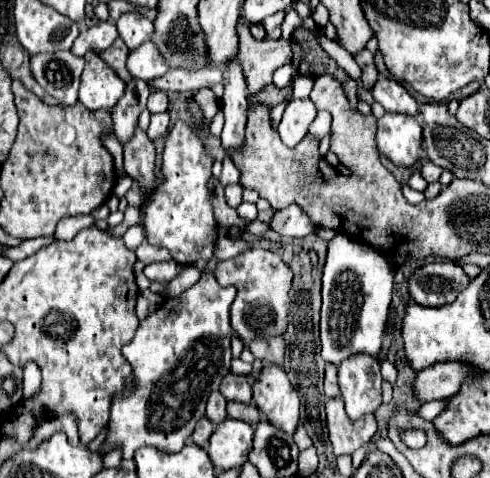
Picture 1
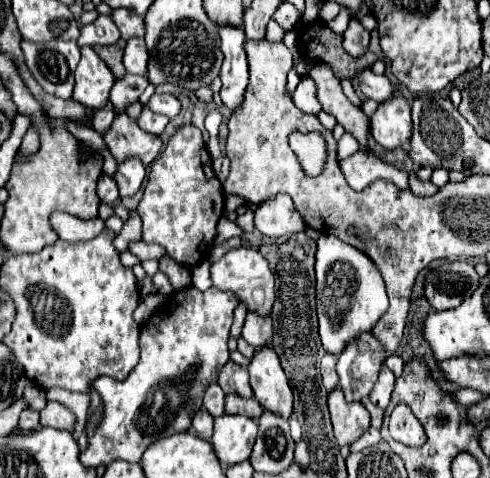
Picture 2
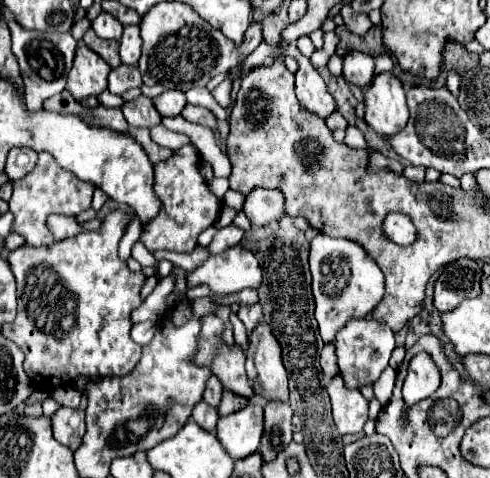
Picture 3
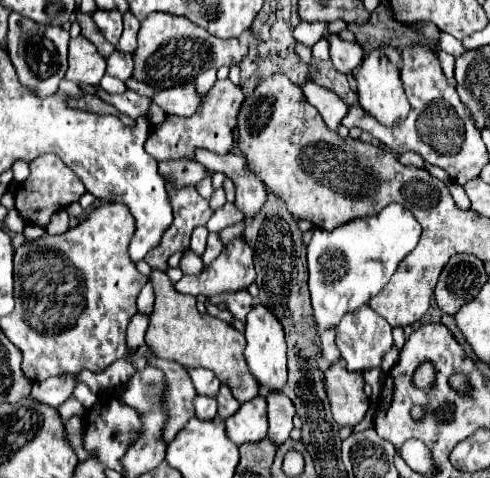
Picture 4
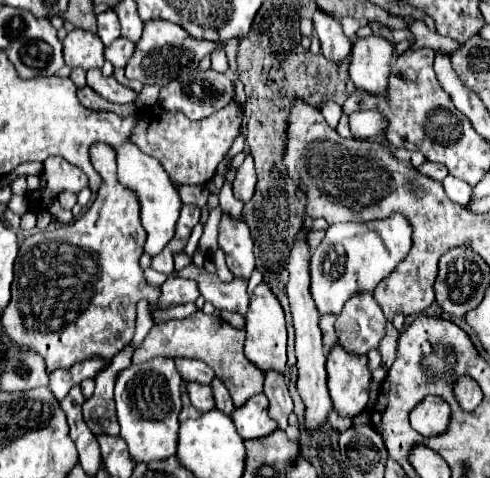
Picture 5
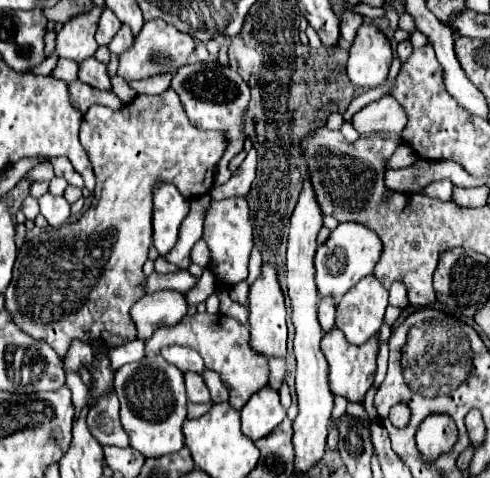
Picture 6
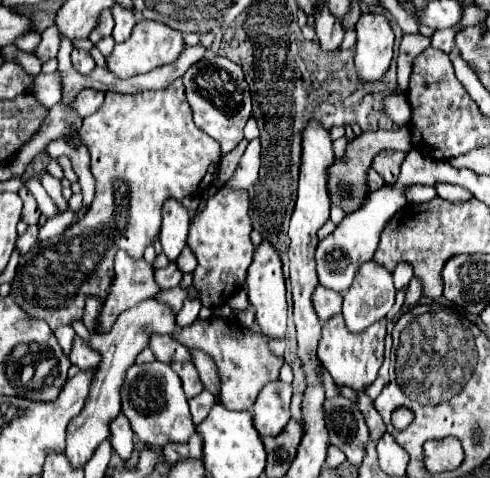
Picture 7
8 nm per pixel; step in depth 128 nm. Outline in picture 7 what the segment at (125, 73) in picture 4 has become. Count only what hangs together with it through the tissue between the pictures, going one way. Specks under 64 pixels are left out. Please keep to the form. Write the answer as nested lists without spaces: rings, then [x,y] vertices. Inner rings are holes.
[[[114,4],[110,8],[110,12],[114,16],[114,32],[112,32],[112,36],[114,36],[116,42],[124,42],[130,36],[134,24],[136,24],[136,14],[134,14],[134,10],[120,8],[120,4]]]

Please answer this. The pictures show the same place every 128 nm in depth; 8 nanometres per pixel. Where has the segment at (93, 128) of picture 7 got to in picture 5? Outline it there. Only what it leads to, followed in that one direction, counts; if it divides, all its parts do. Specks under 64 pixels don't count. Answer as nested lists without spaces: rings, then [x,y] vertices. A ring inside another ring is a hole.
[[[234,100],[200,122],[190,122],[182,112],[168,112],[156,104],[138,114],[138,122],[130,140],[144,154],[162,162],[162,168],[178,186],[202,186],[214,178],[216,166],[226,158],[234,138],[238,136],[242,122],[240,116],[242,110],[234,104]],[[92,144],[92,166],[102,176],[102,186],[94,204],[72,224],[50,226],[26,238],[20,244],[20,256],[16,258],[16,280],[12,282],[12,300],[2,312],[4,334],[20,348],[34,348],[44,360],[48,372],[56,368],[68,368],[92,356],[100,356],[106,362],[130,344],[136,328],[136,304],[147,300],[153,306],[160,296],[160,288],[146,282],[140,256],[144,254],[144,228],[140,224],[140,202],[130,188],[118,182],[116,174],[116,150],[110,144]]]

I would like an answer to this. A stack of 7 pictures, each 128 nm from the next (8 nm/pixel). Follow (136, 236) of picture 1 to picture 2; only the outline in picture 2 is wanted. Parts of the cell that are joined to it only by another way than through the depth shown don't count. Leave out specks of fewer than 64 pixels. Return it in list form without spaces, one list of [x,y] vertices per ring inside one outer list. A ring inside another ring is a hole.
[[[142,240],[130,244],[130,252],[136,254],[142,262],[144,262],[144,260],[160,260],[160,258],[166,256],[164,248],[160,248],[158,244],[146,244],[146,242],[142,242]]]

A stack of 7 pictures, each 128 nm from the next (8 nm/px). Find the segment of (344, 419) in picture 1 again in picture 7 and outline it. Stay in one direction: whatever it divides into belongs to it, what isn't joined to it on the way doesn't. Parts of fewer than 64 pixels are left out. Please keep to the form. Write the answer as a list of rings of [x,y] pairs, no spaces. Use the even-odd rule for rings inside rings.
[[[340,314],[332,316],[322,324],[322,338],[318,344],[318,358],[324,368],[330,372],[338,386],[348,386],[352,390],[362,392],[370,382],[374,382],[378,368],[384,356],[384,336],[386,336],[386,320],[378,320],[368,326],[364,332],[348,332],[344,318]]]

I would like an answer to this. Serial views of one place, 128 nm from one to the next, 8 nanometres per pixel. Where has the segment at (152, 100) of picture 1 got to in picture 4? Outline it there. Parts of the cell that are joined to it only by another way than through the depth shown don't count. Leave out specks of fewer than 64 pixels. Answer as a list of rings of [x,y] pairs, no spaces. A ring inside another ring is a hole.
[[[180,84],[180,88],[168,88],[154,94],[154,102],[166,114],[192,116],[200,104],[204,104],[204,96],[196,92],[196,84]]]

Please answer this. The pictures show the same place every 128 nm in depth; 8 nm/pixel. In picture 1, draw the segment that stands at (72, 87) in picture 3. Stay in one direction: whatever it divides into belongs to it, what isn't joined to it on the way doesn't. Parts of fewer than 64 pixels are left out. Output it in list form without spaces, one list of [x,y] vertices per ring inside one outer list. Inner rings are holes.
[[[86,52],[84,54],[86,66],[80,76],[80,92],[78,100],[88,108],[88,110],[110,110],[120,96],[124,94],[126,82],[122,82],[112,68],[108,68],[96,52]]]

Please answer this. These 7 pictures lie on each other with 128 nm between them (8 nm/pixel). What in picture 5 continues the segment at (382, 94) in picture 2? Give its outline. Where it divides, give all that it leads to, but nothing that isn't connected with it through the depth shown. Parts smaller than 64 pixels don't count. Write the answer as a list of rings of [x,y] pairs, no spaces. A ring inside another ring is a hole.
[[[316,8],[316,12],[314,12],[314,32],[318,34],[322,54],[328,60],[342,62],[350,56],[352,42],[344,36],[342,26],[334,16],[330,16],[330,14]]]

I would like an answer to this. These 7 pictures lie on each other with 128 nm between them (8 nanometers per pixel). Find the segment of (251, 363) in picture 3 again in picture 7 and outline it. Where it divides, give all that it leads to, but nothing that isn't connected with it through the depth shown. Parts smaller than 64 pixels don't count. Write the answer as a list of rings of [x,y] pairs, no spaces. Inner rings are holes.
[[[262,240],[254,250],[254,260],[248,268],[246,276],[246,292],[248,300],[256,310],[256,322],[260,332],[270,338],[284,338],[286,332],[286,286],[282,274],[282,260],[270,240]]]

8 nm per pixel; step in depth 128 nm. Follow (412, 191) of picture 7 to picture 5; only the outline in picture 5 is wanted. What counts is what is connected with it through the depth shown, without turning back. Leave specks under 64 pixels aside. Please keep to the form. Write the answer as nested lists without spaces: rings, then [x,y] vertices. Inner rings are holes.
[[[446,176],[442,180],[442,186],[444,186],[444,192],[448,194],[448,198],[456,204],[462,204],[466,206],[466,202],[470,202],[470,196],[472,196],[472,186],[468,186],[464,180],[456,180],[454,176]]]

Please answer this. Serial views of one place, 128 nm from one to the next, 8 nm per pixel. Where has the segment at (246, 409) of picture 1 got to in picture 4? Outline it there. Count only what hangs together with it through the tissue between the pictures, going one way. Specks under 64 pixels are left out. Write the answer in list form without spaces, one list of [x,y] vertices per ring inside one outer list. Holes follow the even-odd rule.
[[[226,384],[220,386],[216,400],[218,400],[218,416],[222,420],[226,420],[228,416],[232,416],[240,408],[240,404],[236,402],[236,398],[232,396],[232,392],[230,392],[230,388]]]

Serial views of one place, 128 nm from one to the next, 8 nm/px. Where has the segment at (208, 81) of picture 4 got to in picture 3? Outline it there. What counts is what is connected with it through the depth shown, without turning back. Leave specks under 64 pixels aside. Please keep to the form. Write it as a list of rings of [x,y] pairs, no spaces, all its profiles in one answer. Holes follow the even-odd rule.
[[[194,88],[194,90],[188,90],[186,96],[188,96],[188,102],[190,102],[190,104],[212,108],[212,110],[216,112],[218,120],[222,120],[222,118],[226,116],[226,112],[224,112],[216,102],[214,102],[214,98],[212,98],[212,94],[210,94],[208,88]]]

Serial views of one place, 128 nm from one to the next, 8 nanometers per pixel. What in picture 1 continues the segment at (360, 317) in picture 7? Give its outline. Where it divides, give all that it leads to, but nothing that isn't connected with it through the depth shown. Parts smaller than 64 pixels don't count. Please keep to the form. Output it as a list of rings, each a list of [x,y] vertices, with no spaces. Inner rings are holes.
[[[350,356],[338,366],[338,384],[352,420],[374,414],[382,404],[380,362],[372,356]]]

